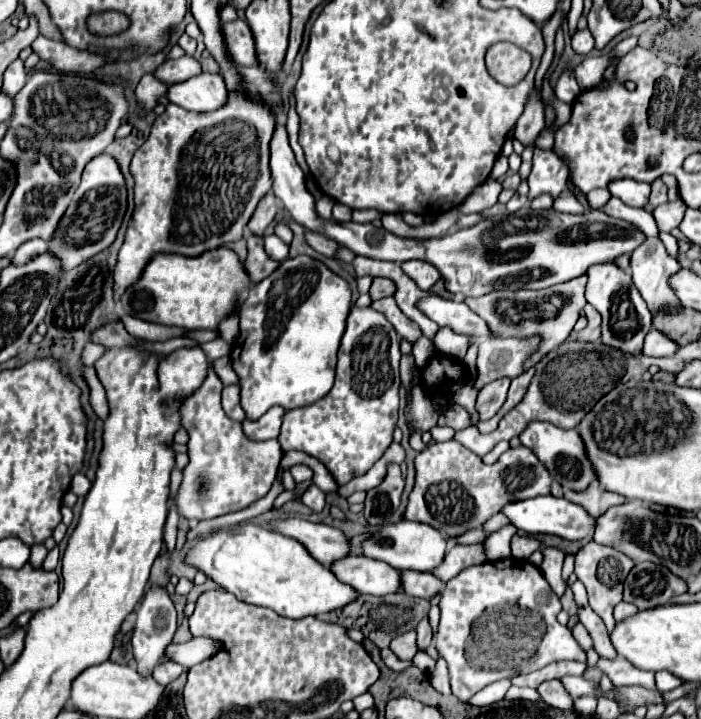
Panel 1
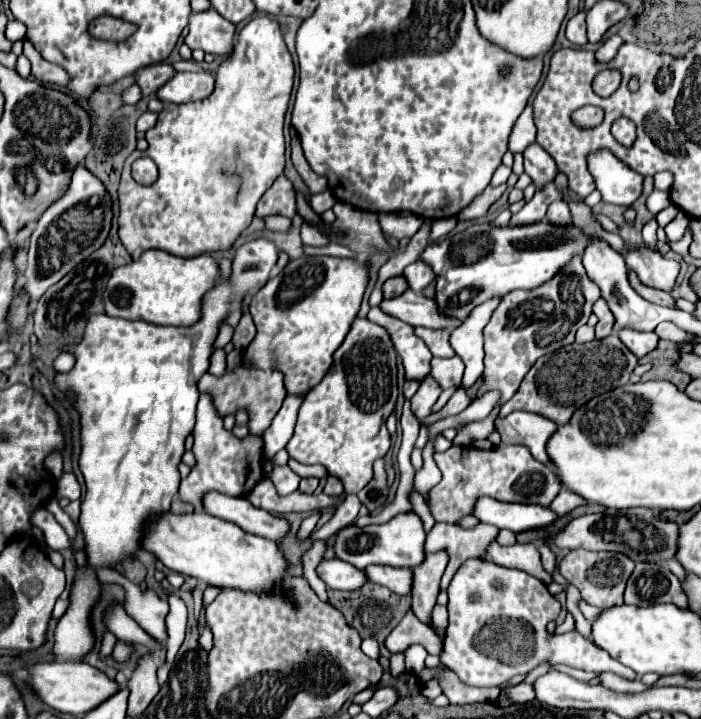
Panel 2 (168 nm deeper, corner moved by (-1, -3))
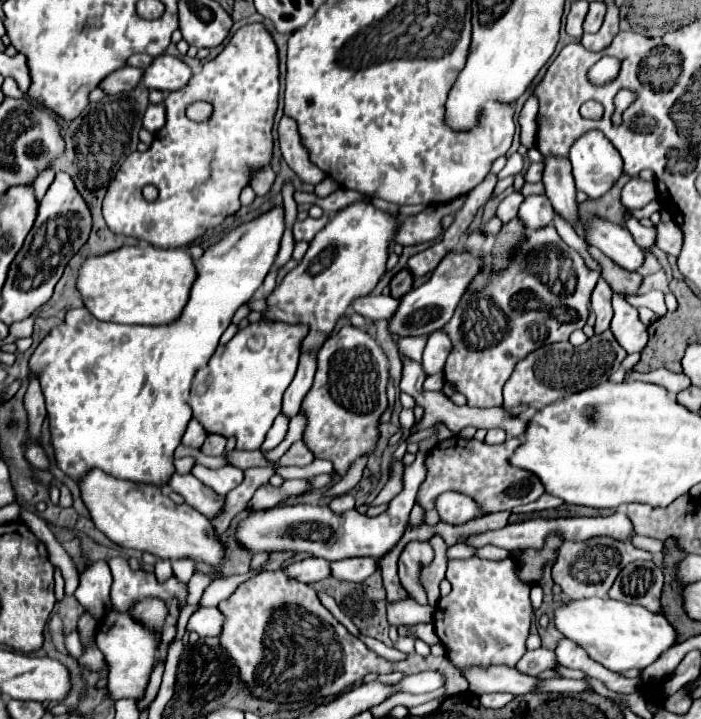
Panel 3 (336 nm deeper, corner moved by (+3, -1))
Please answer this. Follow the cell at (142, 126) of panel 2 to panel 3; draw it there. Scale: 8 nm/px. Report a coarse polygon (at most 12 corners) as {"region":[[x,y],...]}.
{"region":[[149,105],[143,127],[151,133],[165,125],[165,105]]}

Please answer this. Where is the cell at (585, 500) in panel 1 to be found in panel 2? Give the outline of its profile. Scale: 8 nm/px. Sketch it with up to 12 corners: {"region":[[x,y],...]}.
{"region":[[565,489],[555,497],[551,509],[567,515],[585,501],[581,495]]}

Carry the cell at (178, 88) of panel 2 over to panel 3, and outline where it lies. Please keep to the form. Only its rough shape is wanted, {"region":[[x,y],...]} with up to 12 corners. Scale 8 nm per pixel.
{"region":[[157,55],[143,71],[147,89],[175,91],[191,79],[187,63]]}

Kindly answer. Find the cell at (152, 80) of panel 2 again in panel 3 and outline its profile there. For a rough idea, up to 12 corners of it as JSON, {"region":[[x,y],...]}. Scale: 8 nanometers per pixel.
{"region":[[121,67],[99,87],[109,93],[131,91],[143,77],[141,69]]}

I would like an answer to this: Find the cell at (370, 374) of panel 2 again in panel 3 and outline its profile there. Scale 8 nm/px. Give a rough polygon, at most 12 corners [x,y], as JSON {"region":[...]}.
{"region":[[343,325],[319,349],[303,439],[341,477],[375,447],[387,357]]}

